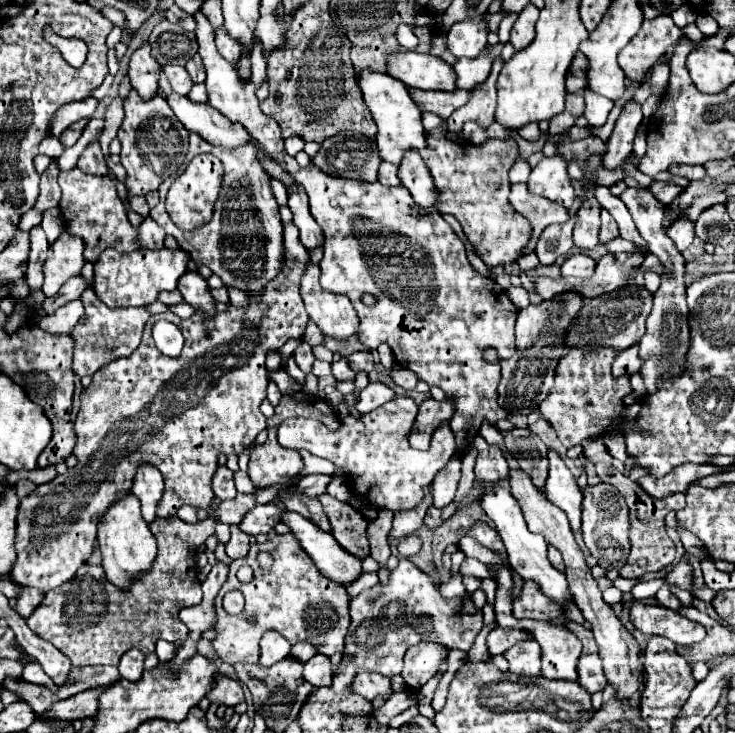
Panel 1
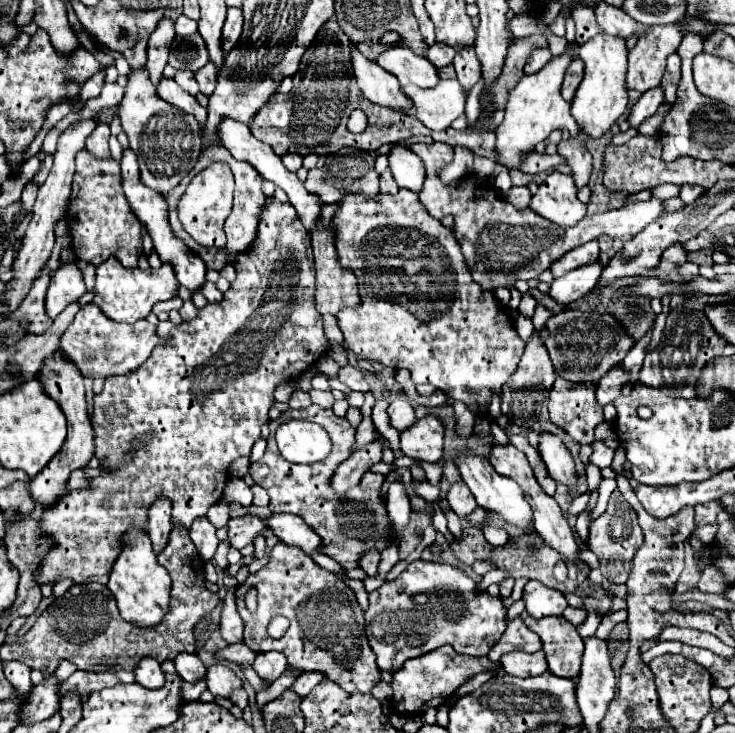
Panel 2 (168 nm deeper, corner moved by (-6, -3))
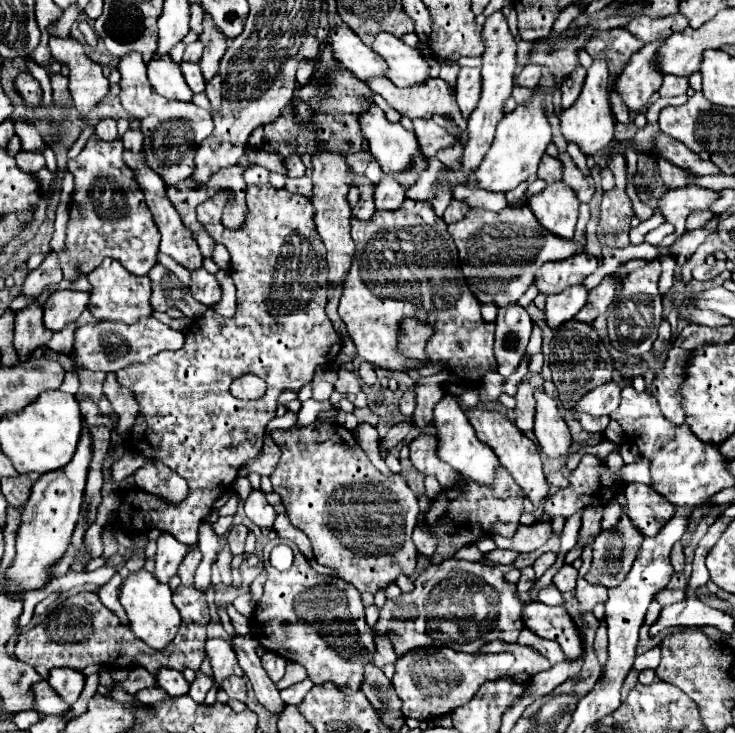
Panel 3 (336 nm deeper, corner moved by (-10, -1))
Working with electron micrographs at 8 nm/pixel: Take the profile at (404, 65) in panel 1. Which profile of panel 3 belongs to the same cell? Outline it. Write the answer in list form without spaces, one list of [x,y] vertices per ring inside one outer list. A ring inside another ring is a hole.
[[[380,32],[372,44],[372,50],[386,60],[386,76],[400,88],[422,84],[426,78],[430,78],[430,66],[426,58],[416,48],[410,48],[392,34]]]

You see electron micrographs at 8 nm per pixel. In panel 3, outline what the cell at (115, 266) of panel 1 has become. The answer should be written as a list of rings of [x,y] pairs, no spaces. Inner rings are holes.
[[[102,260],[102,264],[88,274],[92,284],[90,290],[90,312],[96,320],[112,320],[134,324],[144,316],[152,314],[152,282],[148,276],[132,276],[118,260]]]

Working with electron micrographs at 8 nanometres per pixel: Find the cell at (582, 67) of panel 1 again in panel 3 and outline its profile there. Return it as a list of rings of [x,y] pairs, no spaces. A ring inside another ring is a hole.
[[[578,66],[576,72],[572,72],[572,76],[568,76],[568,80],[562,82],[562,86],[560,86],[562,108],[568,108],[570,104],[576,102],[576,98],[580,94],[580,88],[584,84],[584,78],[586,78],[586,68],[584,66]]]

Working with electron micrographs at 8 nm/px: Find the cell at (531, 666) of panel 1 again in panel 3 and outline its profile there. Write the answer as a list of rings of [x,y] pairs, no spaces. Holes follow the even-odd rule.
[[[490,642],[486,644],[480,652],[510,652],[516,656],[516,672],[526,672],[530,676],[542,672],[542,670],[548,670],[550,668],[550,662],[540,654],[536,652],[534,648],[528,648],[528,646],[520,646],[520,644],[506,644],[506,642]]]

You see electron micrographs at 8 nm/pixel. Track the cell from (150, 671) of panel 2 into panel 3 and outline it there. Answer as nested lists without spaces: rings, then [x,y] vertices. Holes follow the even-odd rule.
[[[160,668],[160,672],[156,674],[156,680],[158,680],[158,686],[164,688],[170,696],[182,696],[182,694],[188,694],[190,684],[184,680],[182,672],[178,672],[178,670]]]

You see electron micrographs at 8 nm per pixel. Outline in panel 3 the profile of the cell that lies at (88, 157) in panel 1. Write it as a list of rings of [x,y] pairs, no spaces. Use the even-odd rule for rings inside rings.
[[[102,118],[98,124],[96,124],[96,136],[100,136],[100,140],[116,140],[118,134],[116,134],[116,120],[114,118]]]

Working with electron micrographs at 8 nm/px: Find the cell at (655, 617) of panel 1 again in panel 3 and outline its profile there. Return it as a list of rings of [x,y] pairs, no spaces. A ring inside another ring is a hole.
[[[654,646],[654,648],[650,648],[648,652],[640,654],[640,656],[636,658],[636,662],[634,662],[634,670],[636,670],[636,672],[642,672],[644,668],[652,668],[652,670],[656,670],[656,666],[660,664],[658,654],[660,654],[660,648],[658,648],[658,646]]]

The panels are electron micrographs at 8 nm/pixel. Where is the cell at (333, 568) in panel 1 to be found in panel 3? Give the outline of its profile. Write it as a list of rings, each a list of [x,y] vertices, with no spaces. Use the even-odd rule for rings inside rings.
[[[252,490],[252,494],[250,494],[248,500],[244,502],[244,510],[246,510],[246,516],[248,516],[254,524],[258,524],[260,528],[270,528],[270,530],[274,530],[276,512],[274,512],[274,508],[266,502],[262,490]]]

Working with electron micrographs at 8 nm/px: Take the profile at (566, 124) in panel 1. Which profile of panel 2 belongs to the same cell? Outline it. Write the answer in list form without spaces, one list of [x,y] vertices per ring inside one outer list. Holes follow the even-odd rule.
[[[584,132],[580,134],[580,138],[570,138],[570,140],[562,140],[558,144],[558,154],[566,160],[566,164],[572,168],[572,178],[576,182],[576,188],[584,188],[590,182],[590,174],[592,174],[592,156],[588,154],[588,150],[584,148],[588,142],[588,138],[584,138]]]

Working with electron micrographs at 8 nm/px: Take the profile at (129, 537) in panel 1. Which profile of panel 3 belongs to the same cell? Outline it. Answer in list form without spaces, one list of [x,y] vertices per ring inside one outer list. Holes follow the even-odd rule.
[[[144,568],[138,572],[130,572],[120,588],[120,604],[128,614],[134,636],[148,646],[162,650],[176,636],[180,626],[180,614],[172,604],[172,590],[168,588],[168,584],[160,584],[152,572]]]

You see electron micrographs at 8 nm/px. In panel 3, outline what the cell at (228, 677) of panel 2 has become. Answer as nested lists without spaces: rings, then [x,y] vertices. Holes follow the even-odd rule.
[[[218,638],[208,640],[206,642],[206,652],[210,656],[210,664],[212,664],[212,672],[214,672],[214,682],[216,684],[222,684],[232,674],[244,676],[242,668],[238,666],[236,652],[224,640],[218,640]]]

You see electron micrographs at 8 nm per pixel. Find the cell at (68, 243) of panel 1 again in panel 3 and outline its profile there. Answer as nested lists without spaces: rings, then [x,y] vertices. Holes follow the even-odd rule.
[[[54,290],[44,306],[44,324],[52,332],[62,330],[68,322],[78,320],[82,310],[88,306],[88,292],[78,290]]]

